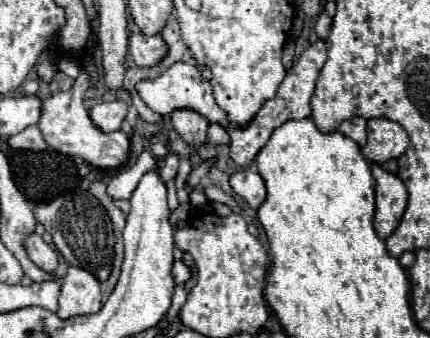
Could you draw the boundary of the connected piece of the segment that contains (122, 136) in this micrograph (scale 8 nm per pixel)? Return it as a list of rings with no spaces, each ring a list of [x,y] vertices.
[[[88,74],[80,76],[74,82],[70,92],[56,92],[50,98],[46,98],[42,102],[42,116],[40,116],[38,128],[44,136],[44,140],[48,142],[48,146],[52,146],[54,150],[58,150],[62,154],[80,156],[101,170],[121,168],[127,162],[130,153],[128,134],[122,130],[116,130],[112,134],[104,134],[102,130],[98,130],[92,124],[88,110],[84,108],[84,88],[90,88]]]

